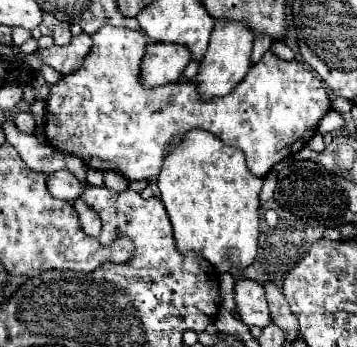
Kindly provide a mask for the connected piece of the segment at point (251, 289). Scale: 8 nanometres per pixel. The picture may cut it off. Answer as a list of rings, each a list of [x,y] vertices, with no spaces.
[[[238,279],[234,293],[236,293],[236,305],[238,305],[240,319],[248,327],[256,325],[264,329],[266,325],[272,323],[266,297],[264,297],[264,287],[260,283],[250,281],[250,279]]]

